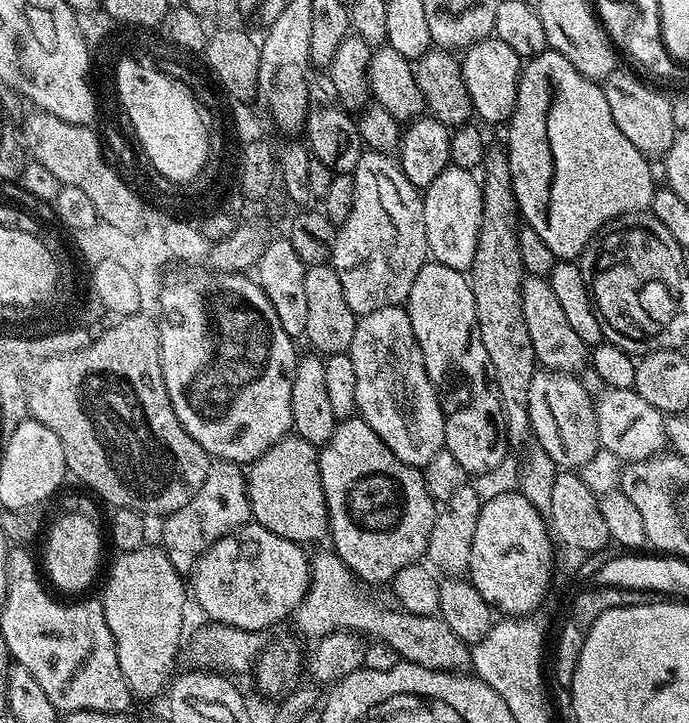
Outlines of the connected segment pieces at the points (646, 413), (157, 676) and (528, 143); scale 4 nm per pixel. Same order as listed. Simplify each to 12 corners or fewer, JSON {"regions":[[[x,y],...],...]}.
{"regions":[[[635,388],[595,397],[600,448],[625,462],[665,451],[665,413]],[[163,547],[120,552],[104,621],[133,697],[173,679],[186,580]],[[523,65],[506,155],[557,261],[651,205],[649,157],[603,87]]]}

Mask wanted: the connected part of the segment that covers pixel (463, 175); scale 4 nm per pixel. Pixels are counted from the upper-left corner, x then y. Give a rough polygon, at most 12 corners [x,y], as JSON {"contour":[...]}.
{"contour":[[448,167],[423,193],[431,259],[467,273],[482,184]]}

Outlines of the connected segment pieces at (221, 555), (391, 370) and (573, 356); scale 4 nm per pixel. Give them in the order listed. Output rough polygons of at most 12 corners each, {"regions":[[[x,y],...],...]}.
{"regions":[[[255,522],[190,573],[209,621],[257,634],[312,579],[301,545]],[[407,307],[359,317],[356,412],[399,460],[444,448]],[[525,275],[522,314],[537,365],[573,374],[590,356],[543,276]]]}

